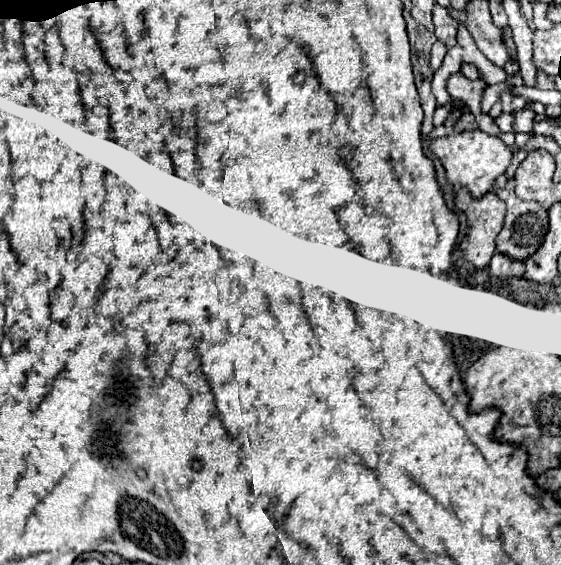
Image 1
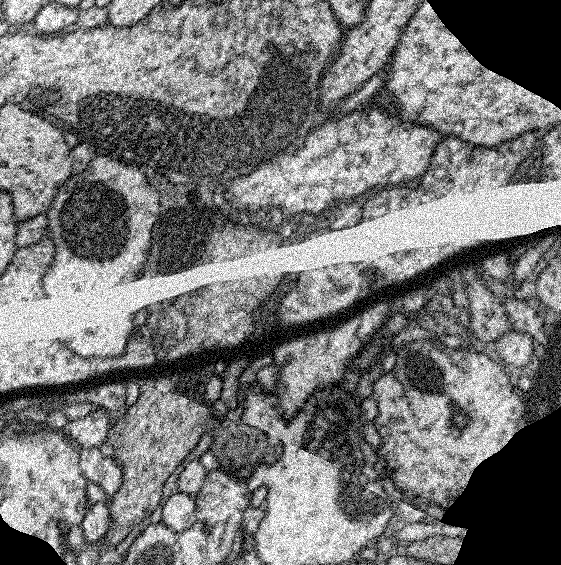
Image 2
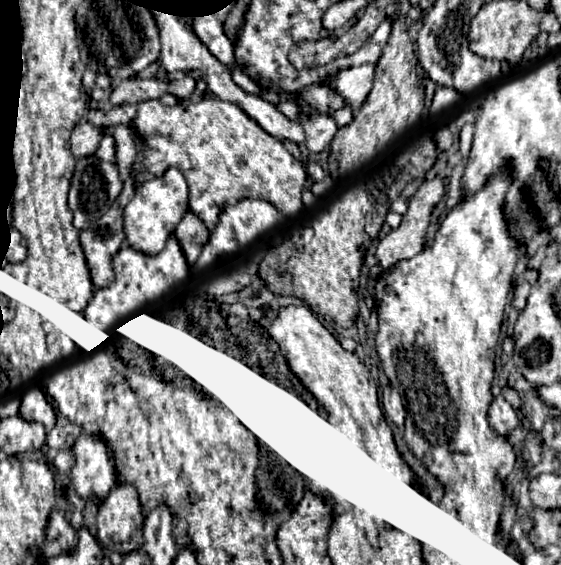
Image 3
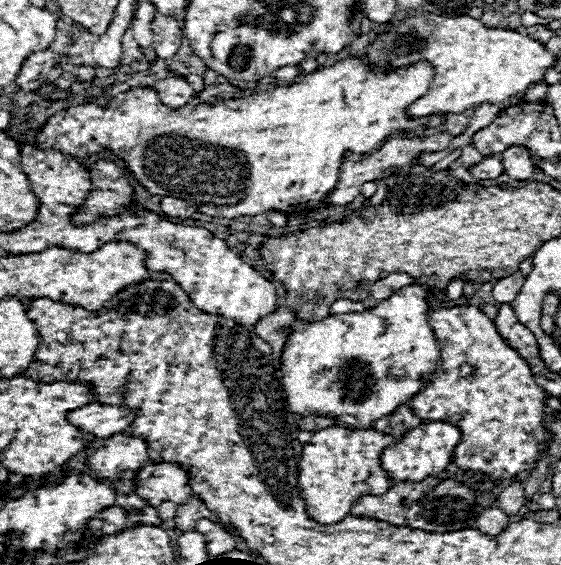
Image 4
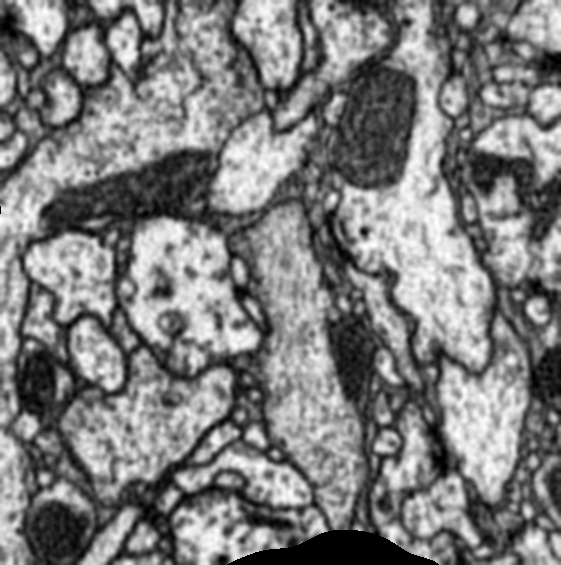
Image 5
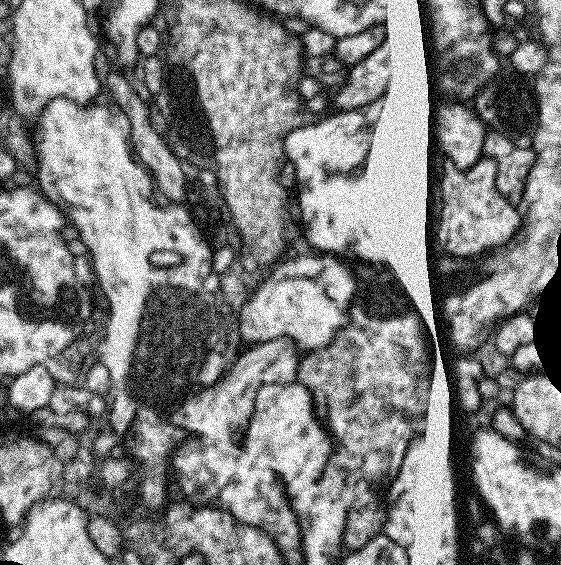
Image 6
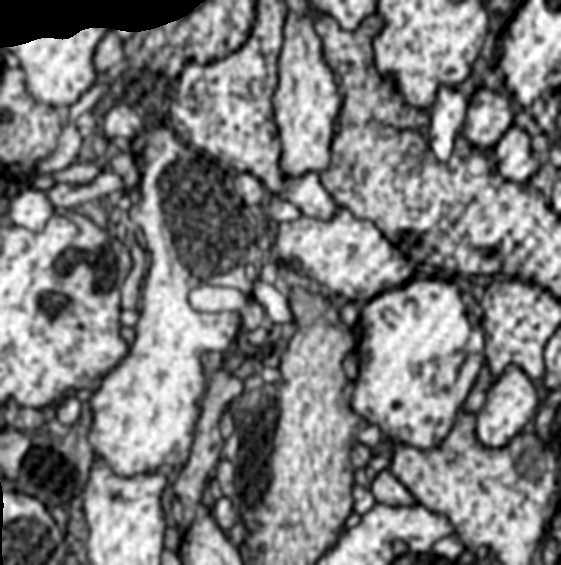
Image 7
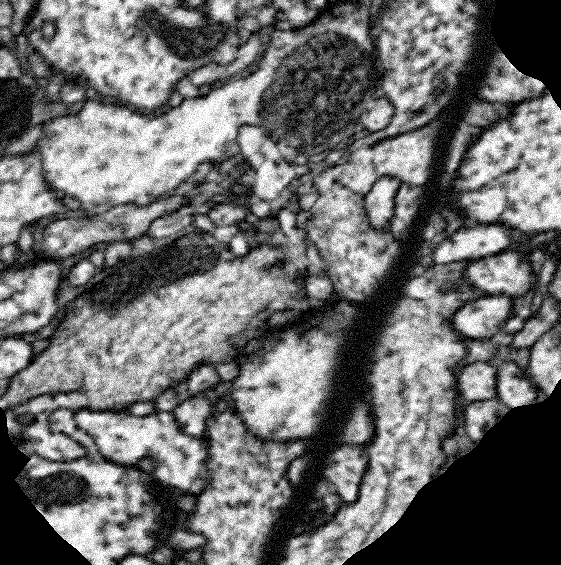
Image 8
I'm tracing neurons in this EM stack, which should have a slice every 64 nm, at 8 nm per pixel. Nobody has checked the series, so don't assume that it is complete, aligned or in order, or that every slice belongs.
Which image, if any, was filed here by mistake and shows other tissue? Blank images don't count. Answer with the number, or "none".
1

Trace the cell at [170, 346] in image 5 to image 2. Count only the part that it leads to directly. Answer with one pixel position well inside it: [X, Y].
[98, 224]

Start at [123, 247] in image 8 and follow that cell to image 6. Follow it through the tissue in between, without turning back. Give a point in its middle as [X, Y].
[152, 69]

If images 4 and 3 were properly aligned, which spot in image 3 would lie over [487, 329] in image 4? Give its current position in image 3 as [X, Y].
[277, 153]

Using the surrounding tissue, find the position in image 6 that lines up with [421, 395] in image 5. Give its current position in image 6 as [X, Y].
[118, 82]

